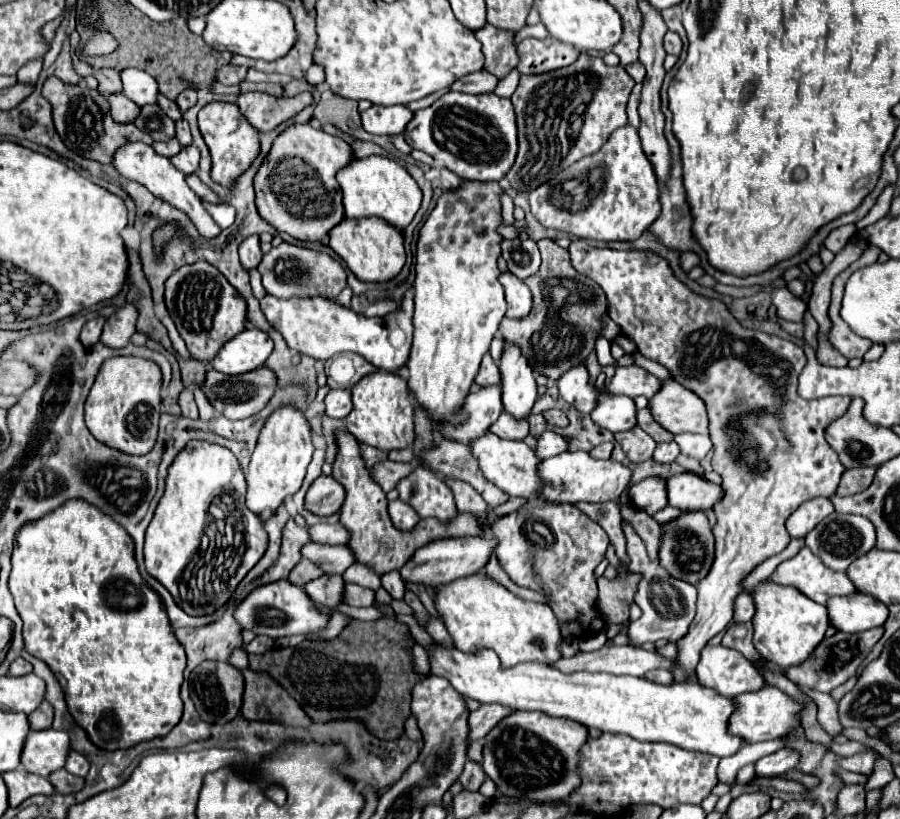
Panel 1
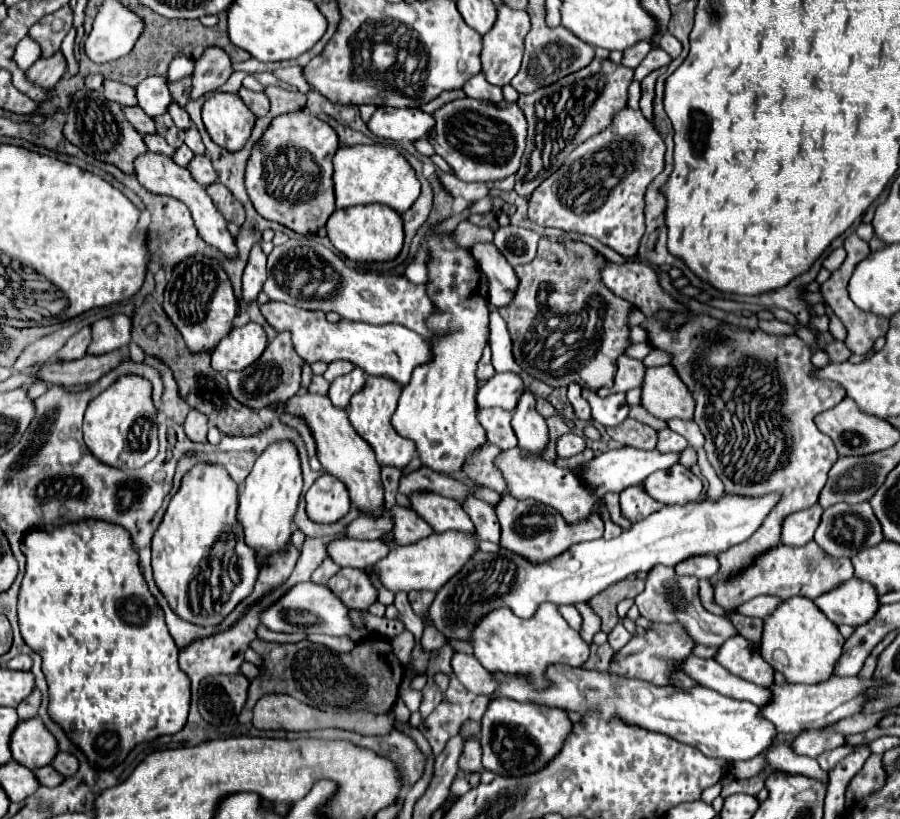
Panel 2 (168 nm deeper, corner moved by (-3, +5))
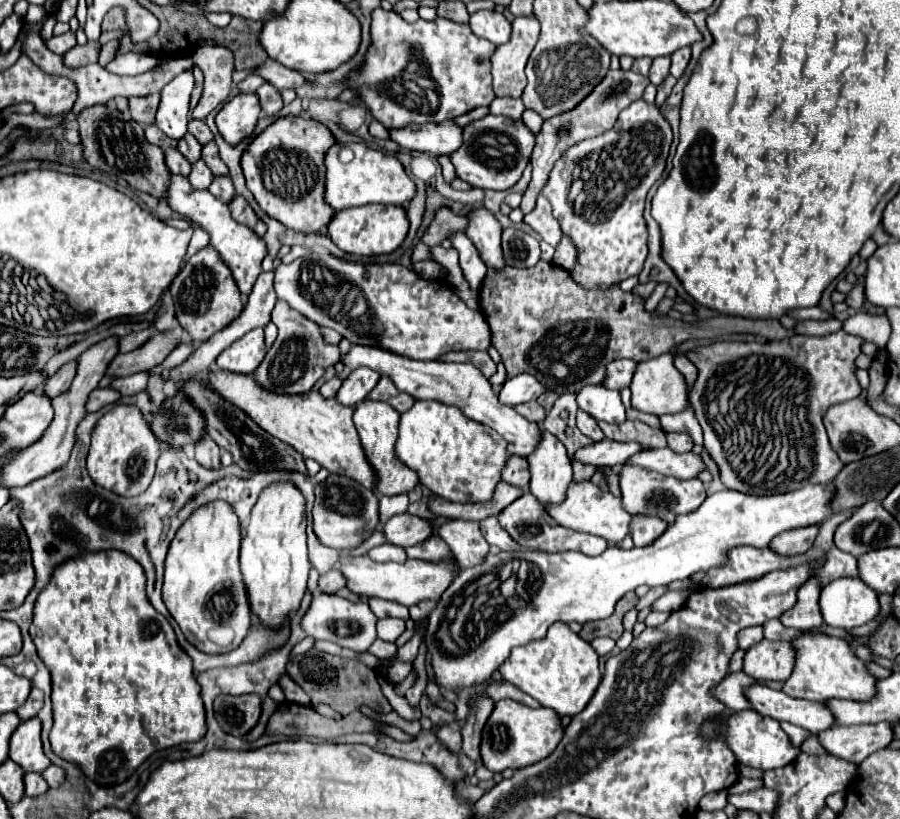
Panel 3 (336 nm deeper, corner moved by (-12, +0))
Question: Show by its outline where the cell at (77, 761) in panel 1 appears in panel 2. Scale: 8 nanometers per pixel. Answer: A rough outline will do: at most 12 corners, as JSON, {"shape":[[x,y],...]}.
{"shape":[[58,752],[52,766],[58,774],[70,776],[78,770],[72,754]]}

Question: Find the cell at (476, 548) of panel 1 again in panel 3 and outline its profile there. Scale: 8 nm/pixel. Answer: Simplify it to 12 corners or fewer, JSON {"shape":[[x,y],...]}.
{"shape":[[341,557],[353,593],[405,607],[437,601],[449,563]]}

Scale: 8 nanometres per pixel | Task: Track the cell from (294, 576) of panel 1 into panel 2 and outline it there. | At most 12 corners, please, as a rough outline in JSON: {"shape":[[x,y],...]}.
{"shape":[[330,558],[312,574],[312,582],[328,584],[338,570]]}

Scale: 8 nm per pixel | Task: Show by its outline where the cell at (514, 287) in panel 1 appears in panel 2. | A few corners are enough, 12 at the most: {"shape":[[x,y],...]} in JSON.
{"shape":[[492,242],[470,250],[496,308],[514,298],[516,274]]}

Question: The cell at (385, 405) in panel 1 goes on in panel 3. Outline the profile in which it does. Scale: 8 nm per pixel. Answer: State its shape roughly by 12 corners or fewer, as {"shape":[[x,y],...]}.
{"shape":[[361,401],[355,427],[377,493],[407,493],[417,473],[395,457],[399,411]]}

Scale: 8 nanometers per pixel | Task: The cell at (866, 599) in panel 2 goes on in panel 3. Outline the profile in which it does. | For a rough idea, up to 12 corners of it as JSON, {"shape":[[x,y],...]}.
{"shape":[[861,579],[823,587],[821,617],[847,631],[879,615],[879,597]]}

